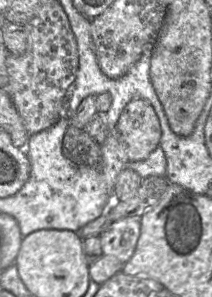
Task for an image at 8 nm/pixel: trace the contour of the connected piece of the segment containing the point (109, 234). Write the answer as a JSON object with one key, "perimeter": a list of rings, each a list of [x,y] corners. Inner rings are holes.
{"perimeter":[[[129,217],[113,222],[99,237],[103,255],[118,258],[123,263],[133,255],[140,237],[140,217]]]}

